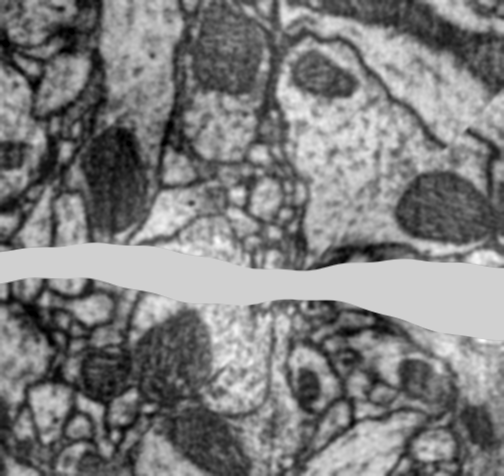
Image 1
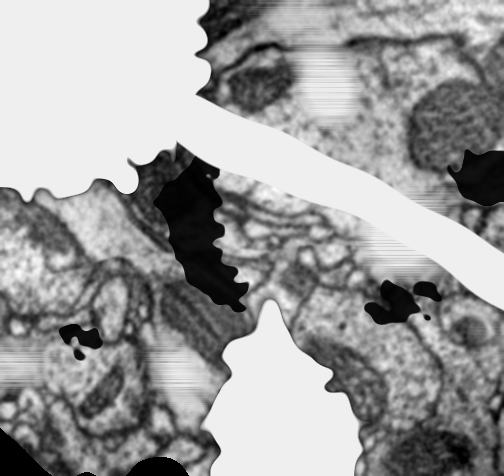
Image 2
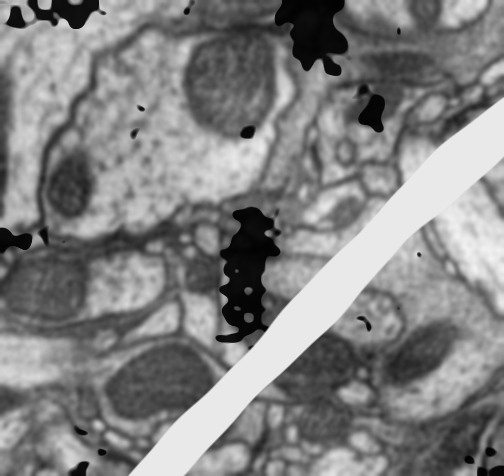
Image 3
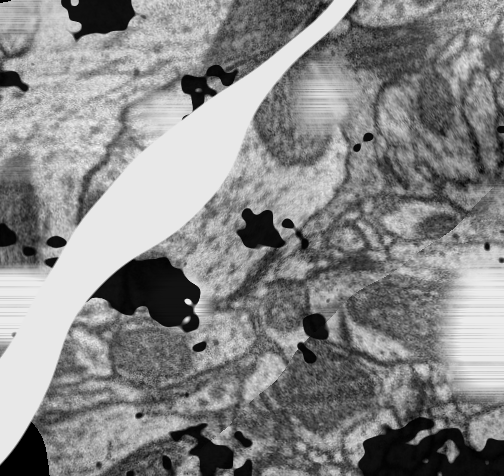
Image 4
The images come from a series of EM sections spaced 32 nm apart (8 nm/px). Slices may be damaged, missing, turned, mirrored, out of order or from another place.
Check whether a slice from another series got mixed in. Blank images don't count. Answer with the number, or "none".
none

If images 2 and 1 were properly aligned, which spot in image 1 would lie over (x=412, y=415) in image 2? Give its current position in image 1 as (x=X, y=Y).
(x=223, y=404)

